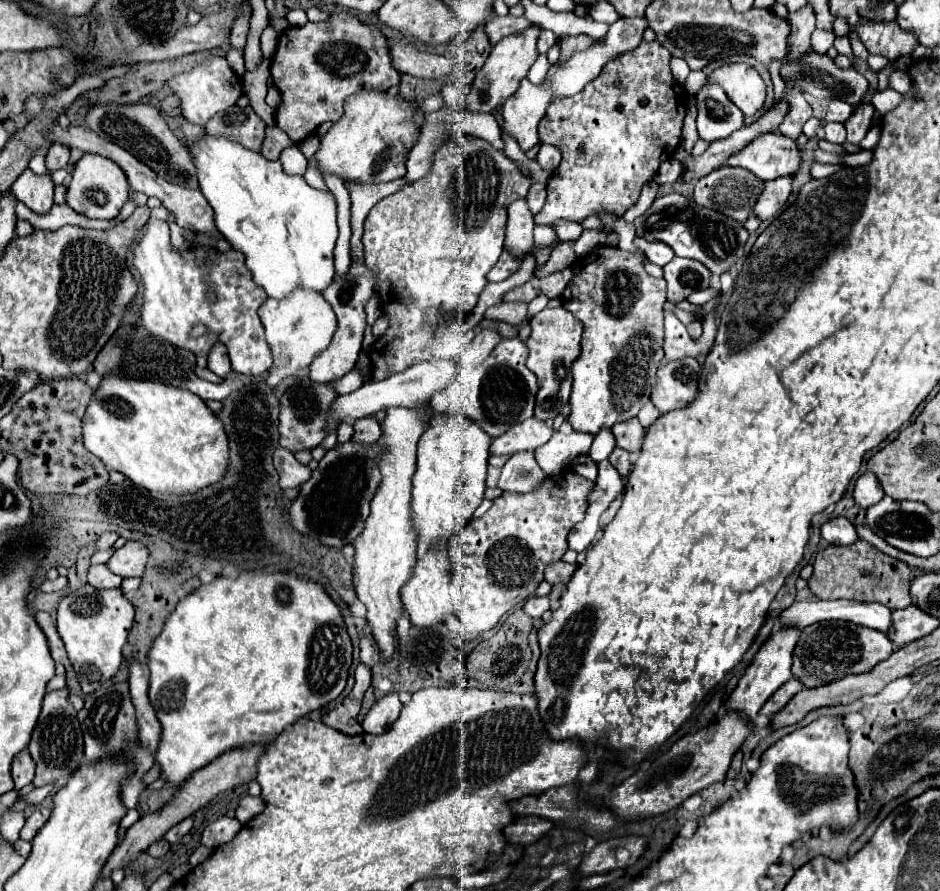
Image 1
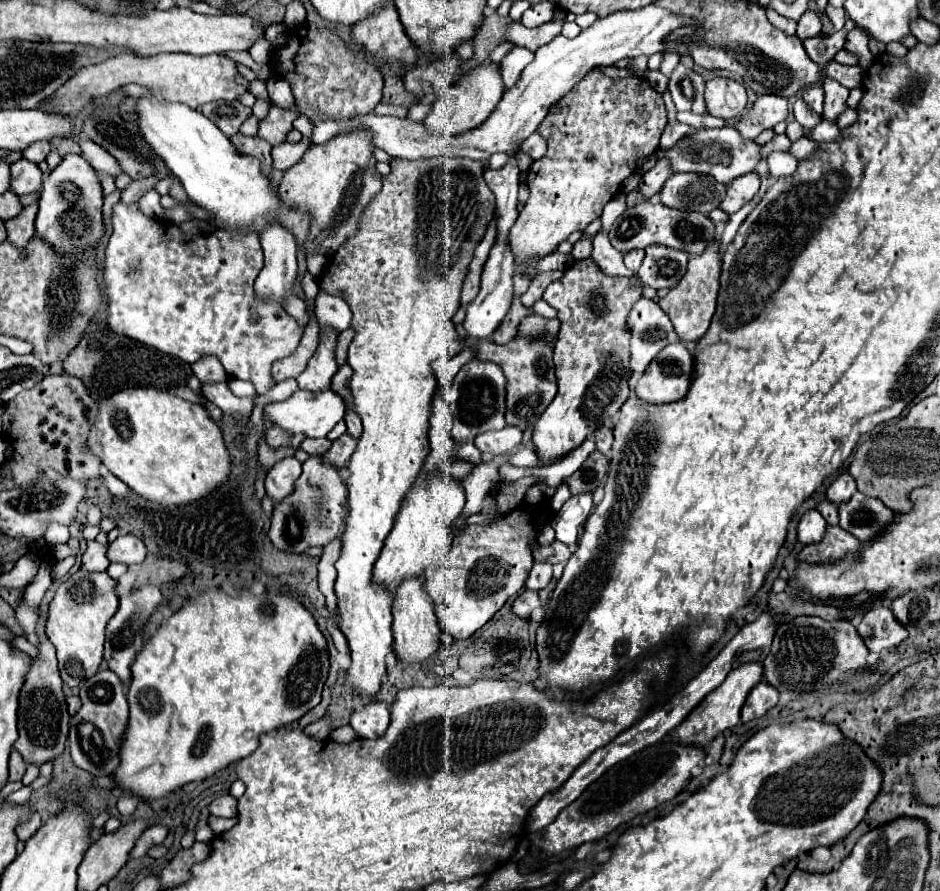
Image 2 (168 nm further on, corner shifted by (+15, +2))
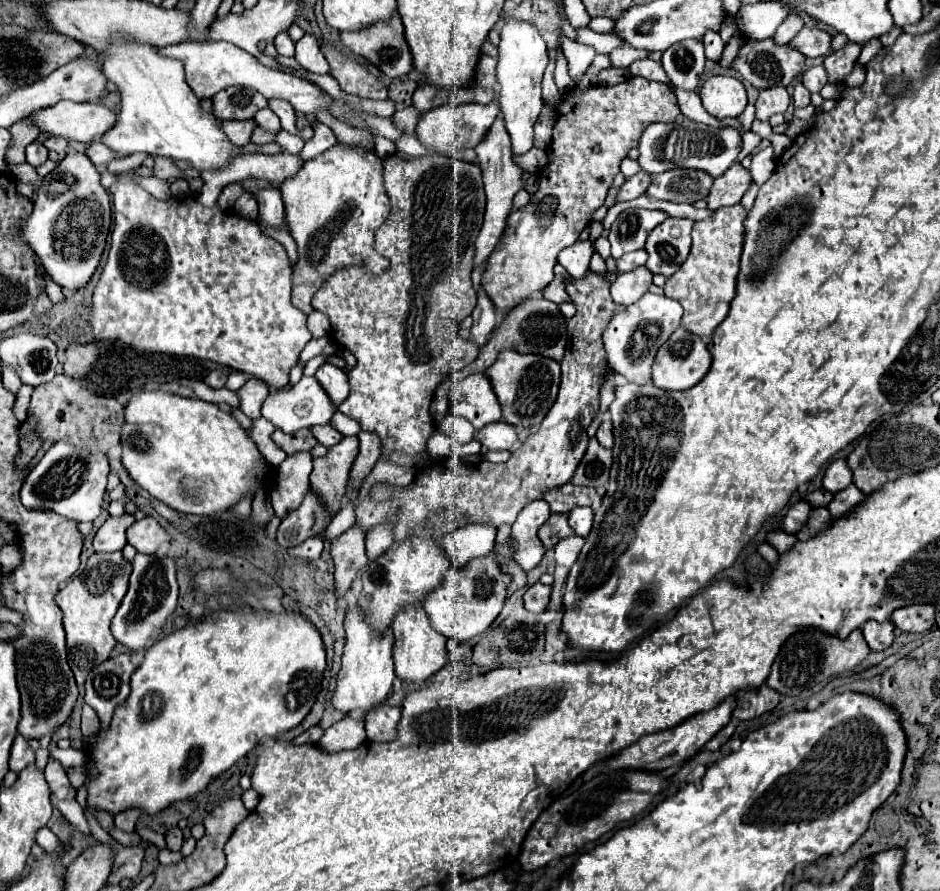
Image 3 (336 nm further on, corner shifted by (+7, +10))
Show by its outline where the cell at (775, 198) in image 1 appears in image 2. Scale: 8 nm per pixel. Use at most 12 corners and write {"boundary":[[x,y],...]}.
{"boundary":[[757,172],[729,184],[721,210],[741,210],[759,192]]}

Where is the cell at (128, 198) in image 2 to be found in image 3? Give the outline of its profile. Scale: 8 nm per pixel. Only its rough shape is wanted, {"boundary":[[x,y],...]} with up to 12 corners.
{"boundary":[[155,158],[155,176],[161,180],[183,178],[171,158]]}

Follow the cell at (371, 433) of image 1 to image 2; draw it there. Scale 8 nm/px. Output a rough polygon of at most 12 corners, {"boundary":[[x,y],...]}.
{"boundary":[[351,434],[339,436],[323,460],[343,468],[357,448]]}

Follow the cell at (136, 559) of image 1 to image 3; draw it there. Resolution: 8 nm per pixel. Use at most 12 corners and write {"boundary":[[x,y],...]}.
{"boundary":[[151,516],[127,530],[137,552],[153,554],[169,540],[167,530]]}

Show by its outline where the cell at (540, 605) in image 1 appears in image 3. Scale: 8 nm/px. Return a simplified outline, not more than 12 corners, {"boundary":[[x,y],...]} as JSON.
{"boundary":[[537,582],[523,596],[525,608],[539,614],[547,608],[551,586]]}

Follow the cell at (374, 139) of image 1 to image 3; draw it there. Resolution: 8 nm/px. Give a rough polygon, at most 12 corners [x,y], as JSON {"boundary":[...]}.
{"boundary":[[335,144],[281,184],[291,302],[345,266],[389,268],[381,160]]}

